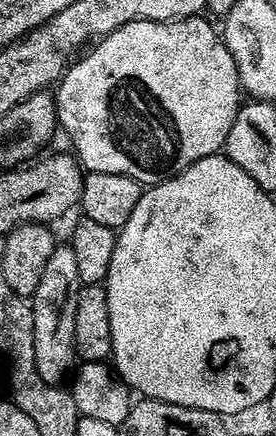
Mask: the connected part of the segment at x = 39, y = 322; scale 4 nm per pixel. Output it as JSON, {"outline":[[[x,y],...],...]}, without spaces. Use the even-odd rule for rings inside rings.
{"outline":[[[67,243],[58,244],[52,251],[46,268],[43,269],[38,288],[29,299],[32,309],[32,343],[35,349],[36,371],[48,384],[60,386],[70,376],[76,364],[75,314],[82,286],[79,265],[76,264],[72,246]]]}

